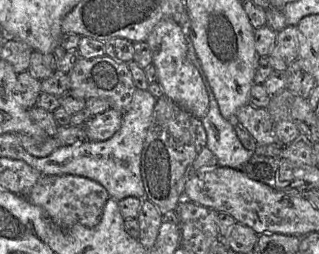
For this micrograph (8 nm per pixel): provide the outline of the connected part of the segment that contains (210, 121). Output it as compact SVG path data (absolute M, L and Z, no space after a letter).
M185 31L187 54L202 79L209 98L206 114L200 119L206 132L206 147L215 155L217 165L242 169L254 152L247 150L235 132L235 122L226 120L220 113L219 105L203 72L189 34Z

